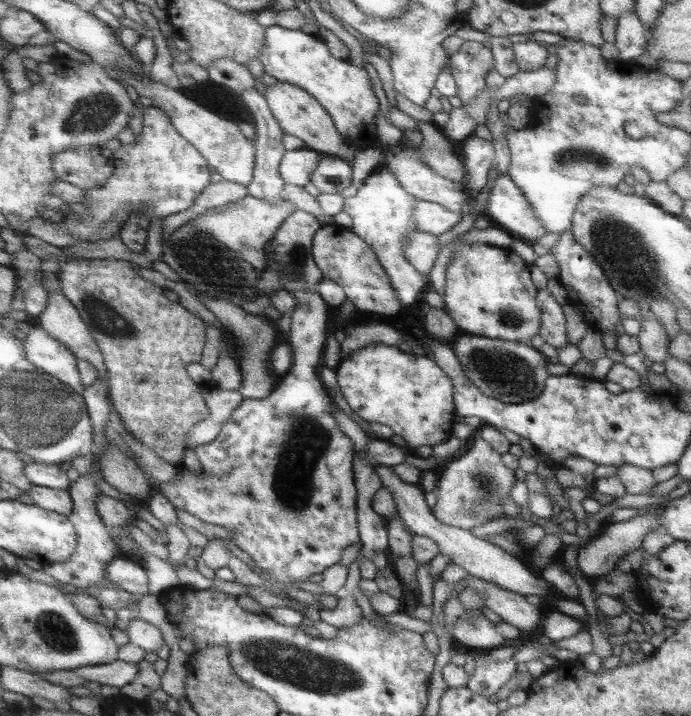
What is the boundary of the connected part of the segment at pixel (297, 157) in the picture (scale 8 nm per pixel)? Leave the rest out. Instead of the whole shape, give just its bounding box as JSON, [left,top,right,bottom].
[281,148,324,186]

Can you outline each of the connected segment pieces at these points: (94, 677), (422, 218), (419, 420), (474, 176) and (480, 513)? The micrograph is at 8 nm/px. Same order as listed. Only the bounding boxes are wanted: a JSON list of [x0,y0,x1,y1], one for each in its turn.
[[74,660,141,692],[416,199,463,236],[335,342,459,449],[459,135,496,199],[432,434,515,530]]

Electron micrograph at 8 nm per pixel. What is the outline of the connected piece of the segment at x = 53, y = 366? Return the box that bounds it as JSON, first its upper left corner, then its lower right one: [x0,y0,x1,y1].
[24,323,85,392]

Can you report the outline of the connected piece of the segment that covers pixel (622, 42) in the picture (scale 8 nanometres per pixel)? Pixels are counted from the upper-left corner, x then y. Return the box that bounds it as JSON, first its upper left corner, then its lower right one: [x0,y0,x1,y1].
[614,11,648,62]

